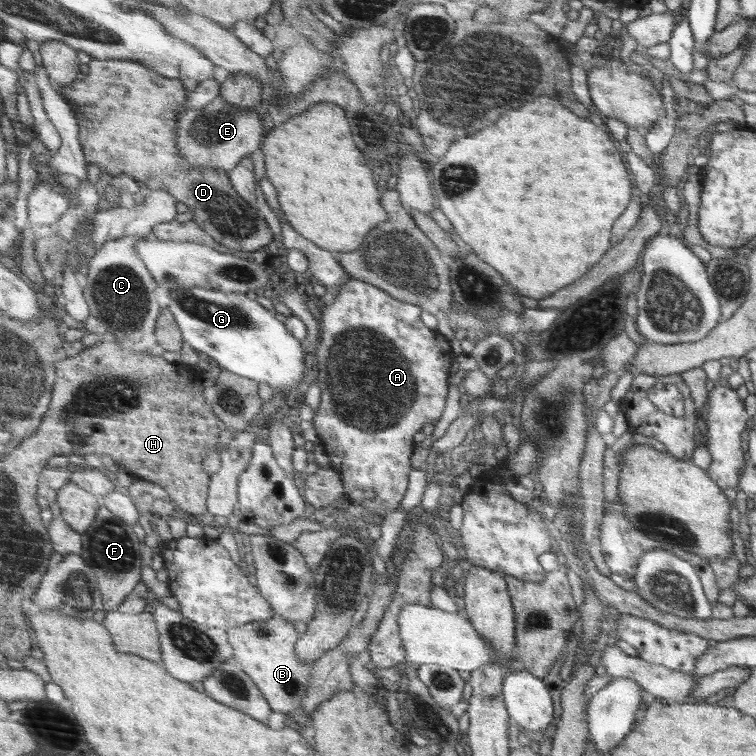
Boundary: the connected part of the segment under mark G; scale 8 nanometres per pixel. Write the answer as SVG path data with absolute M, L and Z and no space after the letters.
M201 287L169 292L171 301L167 307L176 319L183 340L207 355L212 364L257 383L266 382L273 389L289 391L302 382L306 364L300 340L256 299L248 300L242 293Z

